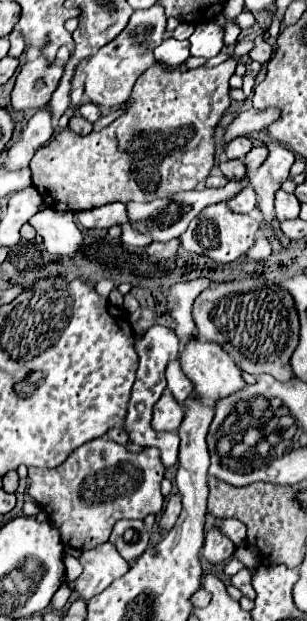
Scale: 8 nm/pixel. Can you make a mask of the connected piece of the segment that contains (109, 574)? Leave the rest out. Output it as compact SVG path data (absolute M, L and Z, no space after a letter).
M110 543L84 551L80 563L84 573L74 583L70 583L70 587L82 599L92 599L94 595L102 593L116 577L122 577L128 571L126 559L122 559L122 555Z

